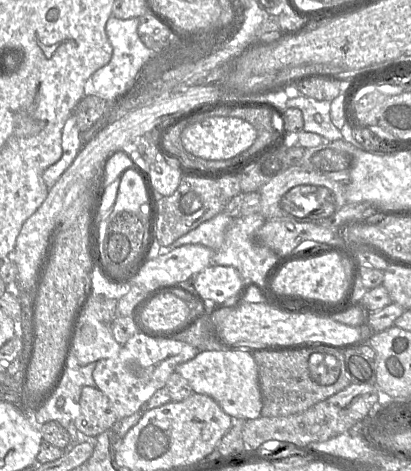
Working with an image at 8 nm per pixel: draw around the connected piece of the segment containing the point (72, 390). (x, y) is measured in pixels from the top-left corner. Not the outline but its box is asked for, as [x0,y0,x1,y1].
[31,351,97,429]

